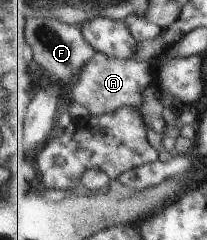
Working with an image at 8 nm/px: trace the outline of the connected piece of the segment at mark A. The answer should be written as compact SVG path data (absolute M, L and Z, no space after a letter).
M97 52L83 64L74 82L69 85L69 93L73 101L83 105L91 115L114 112L121 106L135 106L140 110L143 103L143 87L155 83L152 66L147 62L114 58L106 53Z

